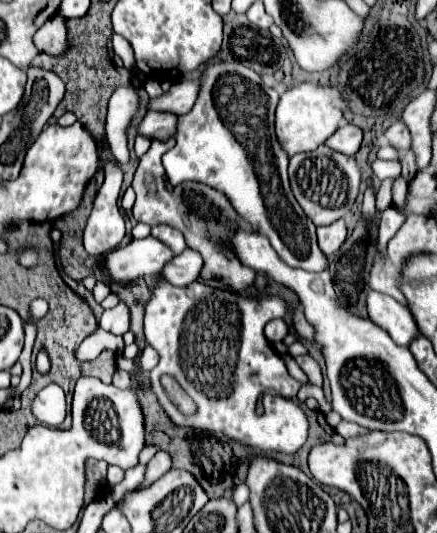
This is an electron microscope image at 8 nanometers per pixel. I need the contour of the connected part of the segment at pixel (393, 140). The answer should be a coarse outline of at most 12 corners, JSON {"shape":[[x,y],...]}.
{"shape":[[403,122],[385,130],[385,138],[397,150],[409,150],[411,136]]}

